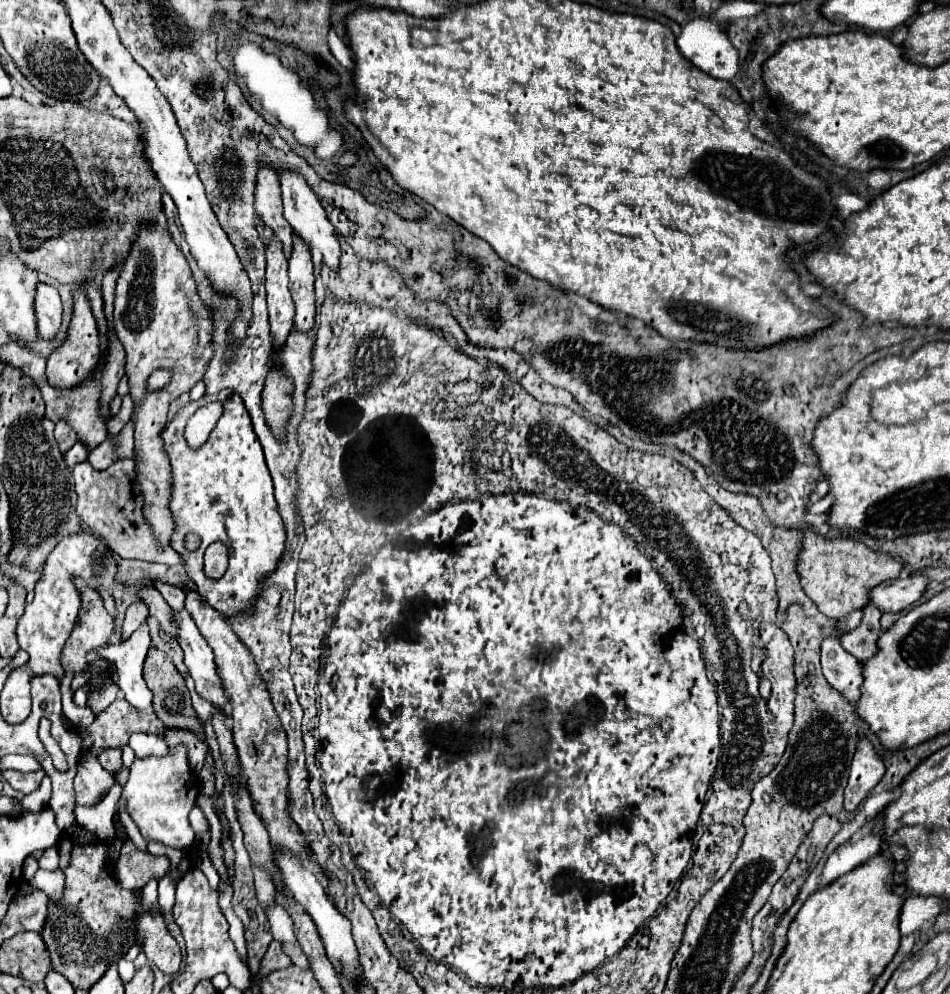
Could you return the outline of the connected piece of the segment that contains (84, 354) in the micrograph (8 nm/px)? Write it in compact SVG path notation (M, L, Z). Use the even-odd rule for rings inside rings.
M76 289L76 291L72 291L72 299L74 299L74 311L72 311L72 321L70 321L70 327L68 327L68 335L66 335L64 343L50 353L48 363L46 363L48 381L52 385L58 385L58 387L72 387L72 385L80 383L82 379L88 379L94 373L94 369L96 369L96 365L102 357L96 319L90 311L90 303L88 303L86 295L80 289Z

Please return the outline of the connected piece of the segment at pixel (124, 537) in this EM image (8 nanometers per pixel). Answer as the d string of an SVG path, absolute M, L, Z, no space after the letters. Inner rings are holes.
M120 459L112 463L106 471L92 469L88 461L76 463L72 475L78 493L78 505L76 505L78 517L92 533L96 533L106 541L112 553L116 553L122 559L140 559L140 561L154 561L164 565L180 563L180 557L178 553L174 553L174 549L160 547L154 541L154 531L142 513L144 501L132 459Z

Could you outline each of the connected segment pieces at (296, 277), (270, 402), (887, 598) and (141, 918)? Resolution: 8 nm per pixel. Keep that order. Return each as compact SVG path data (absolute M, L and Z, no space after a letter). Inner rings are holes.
M294 237L290 255L290 293L296 303L294 325L300 331L308 331L314 325L316 305L314 305L314 273L308 245Z
M274 369L266 379L266 389L262 391L266 421L278 437L282 437L284 425L290 415L290 389L292 383L288 381L288 377L280 369Z
M914 573L906 579L890 579L870 593L870 601L882 611L882 613L898 613L908 609L912 603L916 603L922 593L926 591L928 577L922 573Z
M138 913L138 935L140 945L146 953L146 957L166 975L172 975L180 969L180 947L174 941L174 937L166 931L166 923L160 913L146 915Z

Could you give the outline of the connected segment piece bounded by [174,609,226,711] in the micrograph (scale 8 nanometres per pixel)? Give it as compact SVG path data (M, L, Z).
M186 609L174 611L174 625L176 625L174 639L184 651L184 663L190 671L190 677L196 681L196 691L214 707L224 711L226 695L222 693L222 683L218 681L214 653L210 645L206 645L206 639L200 635L198 627L194 625L194 619Z

